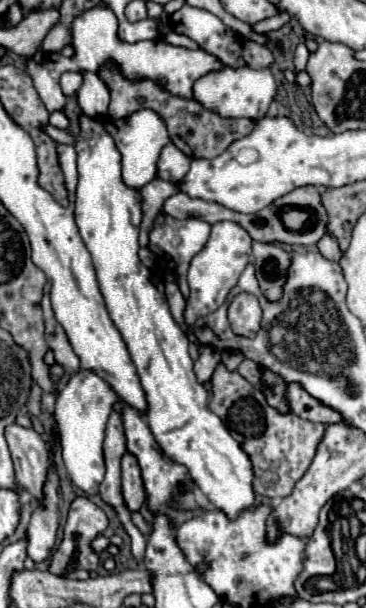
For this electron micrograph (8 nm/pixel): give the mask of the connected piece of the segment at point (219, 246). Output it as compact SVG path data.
M220 221L212 227L208 243L190 261L190 269L188 269L190 295L186 299L186 309L184 309L186 325L192 327L196 323L196 319L214 313L226 301L230 289L238 283L238 277L244 271L244 267L248 265L250 257L252 257L252 237L238 223Z

